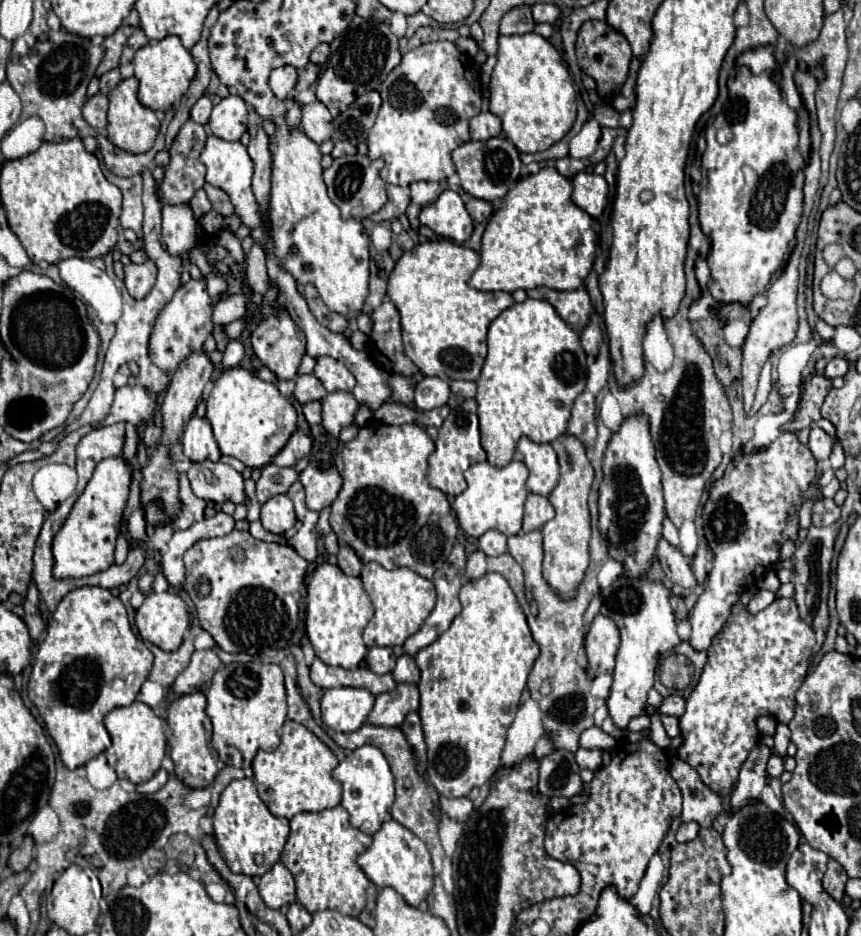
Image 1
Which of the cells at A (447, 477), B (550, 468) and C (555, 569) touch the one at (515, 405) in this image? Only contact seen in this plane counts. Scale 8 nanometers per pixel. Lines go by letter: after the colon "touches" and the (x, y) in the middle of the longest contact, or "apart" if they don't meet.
A: touches (480, 436)
B: touches (530, 440)
C: touches (556, 437)

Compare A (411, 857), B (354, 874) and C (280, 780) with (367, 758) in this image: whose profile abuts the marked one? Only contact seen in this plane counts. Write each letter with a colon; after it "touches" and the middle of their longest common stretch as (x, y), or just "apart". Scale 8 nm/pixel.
A: touches (381, 826)
B: touches (353, 824)
C: touches (339, 781)

